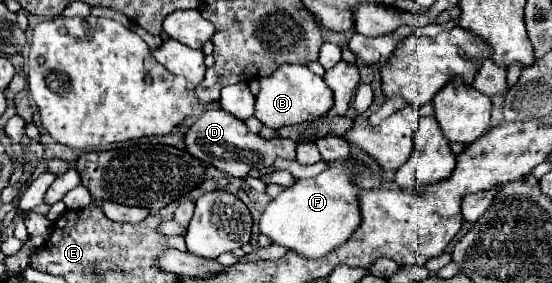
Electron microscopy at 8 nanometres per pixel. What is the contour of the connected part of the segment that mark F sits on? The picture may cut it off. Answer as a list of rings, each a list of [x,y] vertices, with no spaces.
[[[354,160],[332,162],[322,174],[298,180],[292,188],[276,196],[260,216],[260,232],[274,244],[280,244],[300,256],[320,258],[346,242],[360,224],[358,188],[350,180],[350,164]]]

